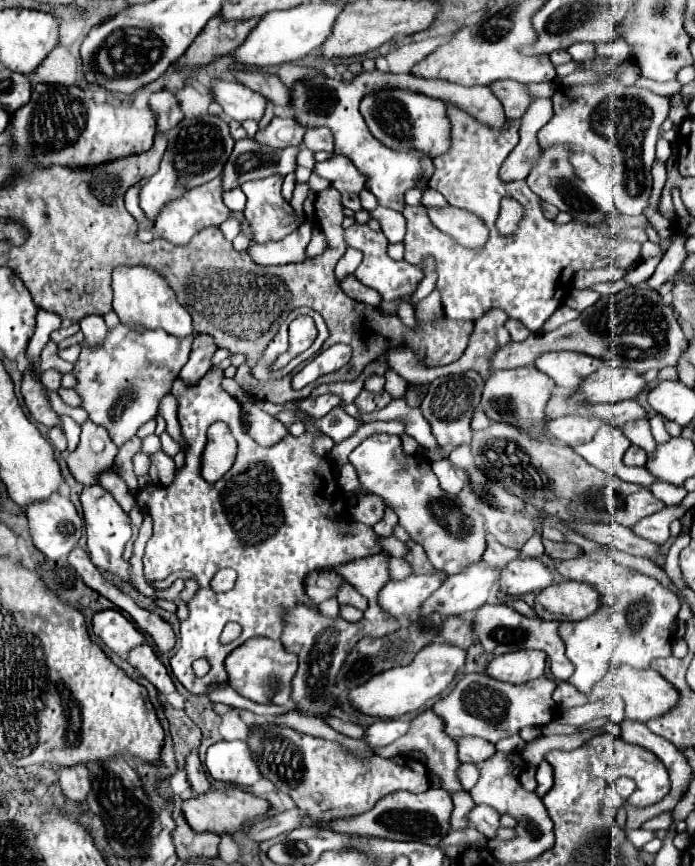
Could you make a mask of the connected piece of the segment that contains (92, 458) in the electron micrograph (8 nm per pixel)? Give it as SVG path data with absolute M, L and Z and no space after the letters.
M92 421L82 425L80 443L72 453L64 455L72 477L82 485L98 483L98 477L112 467L118 447L108 437L108 431Z

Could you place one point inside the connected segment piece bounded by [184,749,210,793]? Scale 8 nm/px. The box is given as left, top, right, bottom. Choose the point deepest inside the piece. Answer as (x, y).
(196, 777)

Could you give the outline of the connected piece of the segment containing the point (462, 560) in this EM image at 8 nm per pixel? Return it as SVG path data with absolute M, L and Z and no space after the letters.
M376 433L366 437L348 457L348 461L356 467L358 479L362 483L362 487L366 491L370 491L372 495L378 495L386 501L386 507L392 507L398 513L400 525L410 533L410 537L420 543L426 549L426 555L430 559L430 563L434 565L434 569L444 571L446 575L454 575L460 573L464 567L480 561L484 549L486 549L486 541L484 541L484 519L474 513L472 509L468 509L466 505L462 505L462 501L458 497L450 497L446 495L440 485L438 485L438 477L432 473L428 459L424 459L422 455L406 455L402 451L402 441L398 435L388 435L388 433Z

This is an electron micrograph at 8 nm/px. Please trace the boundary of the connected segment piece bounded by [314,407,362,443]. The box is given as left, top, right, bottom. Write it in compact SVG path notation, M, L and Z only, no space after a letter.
M334 407L326 417L322 417L320 421L314 421L314 425L326 433L328 437L332 437L334 443L342 443L344 439L352 437L358 427L362 425L362 421L352 419L342 407Z

